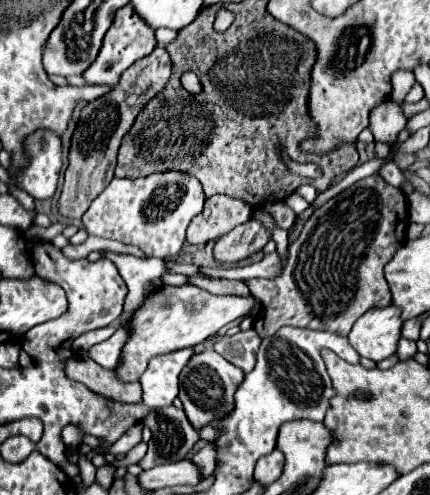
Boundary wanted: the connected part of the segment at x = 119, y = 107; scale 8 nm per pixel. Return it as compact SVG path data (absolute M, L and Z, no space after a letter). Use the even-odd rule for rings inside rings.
M156 46L156 50L132 64L120 78L120 82L112 88L110 94L90 102L82 108L80 122L72 136L72 148L70 148L70 164L64 174L64 188L60 196L60 214L72 220L82 218L82 214L88 210L90 202L110 184L114 178L114 166L118 148L122 144L124 134L132 128L136 116L140 110L168 84L172 74L170 56L162 46Z

